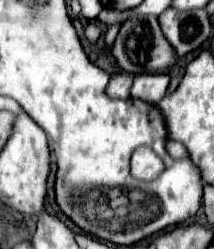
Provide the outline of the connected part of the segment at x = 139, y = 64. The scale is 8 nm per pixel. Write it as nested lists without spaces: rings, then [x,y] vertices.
[[[136,16],[126,20],[120,26],[120,32],[116,36],[116,42],[112,46],[112,56],[116,58],[118,66],[130,74],[156,74],[164,72],[168,66],[176,62],[174,48],[166,44],[166,38],[160,30],[156,16]]]

